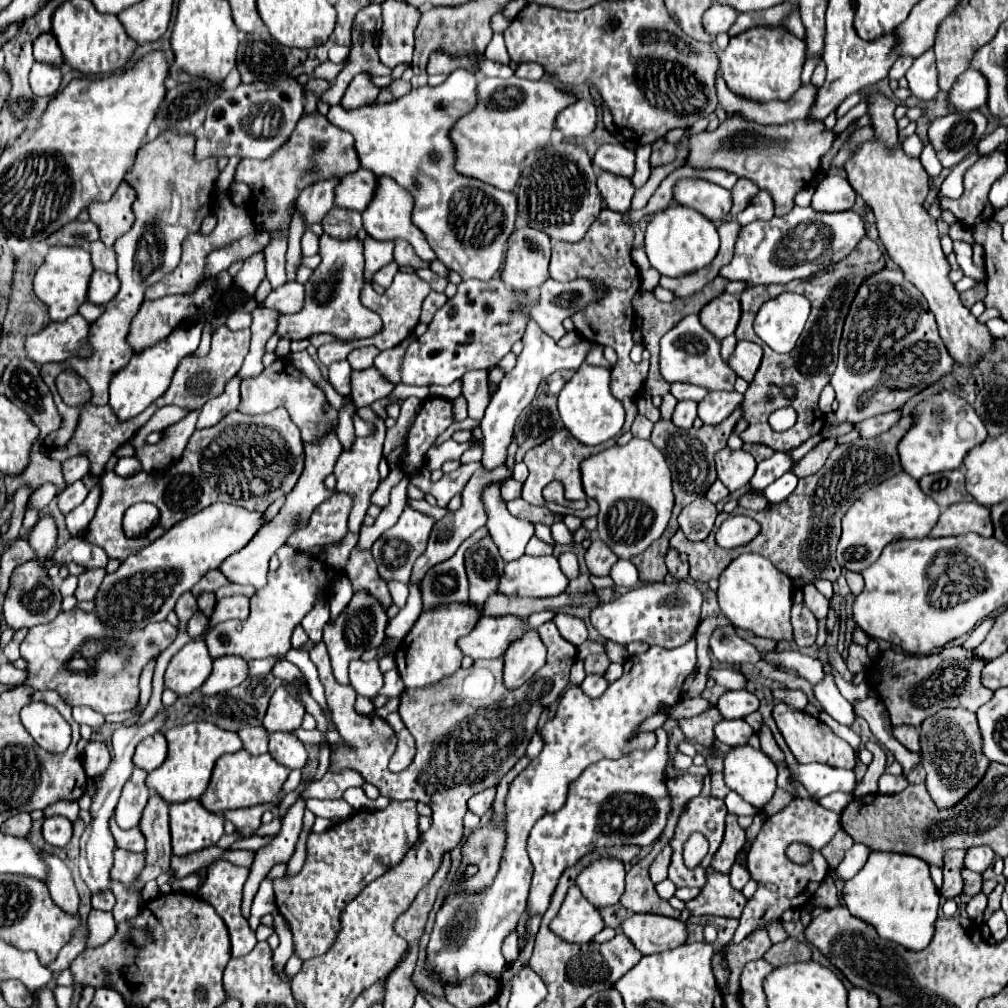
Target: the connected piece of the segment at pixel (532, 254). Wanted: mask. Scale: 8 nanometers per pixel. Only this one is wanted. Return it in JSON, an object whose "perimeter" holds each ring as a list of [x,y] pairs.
{"perimeter":[[[516,229],[508,239],[502,281],[516,291],[538,289],[548,279],[550,237],[538,229]]]}

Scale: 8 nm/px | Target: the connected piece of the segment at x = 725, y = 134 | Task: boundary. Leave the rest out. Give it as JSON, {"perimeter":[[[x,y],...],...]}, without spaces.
{"perimeter":[[[728,115],[718,129],[714,131],[700,131],[688,139],[688,159],[686,163],[694,169],[724,169],[728,173],[734,173],[738,177],[752,179],[760,189],[766,189],[776,207],[776,215],[782,217],[794,207],[794,195],[804,187],[804,183],[812,183],[816,173],[820,171],[820,161],[830,153],[834,147],[834,141],[840,137],[840,133],[834,133],[834,129],[826,129],[824,121],[816,119],[796,119],[788,121],[784,125],[760,125],[754,121],[748,121],[740,115]]]}

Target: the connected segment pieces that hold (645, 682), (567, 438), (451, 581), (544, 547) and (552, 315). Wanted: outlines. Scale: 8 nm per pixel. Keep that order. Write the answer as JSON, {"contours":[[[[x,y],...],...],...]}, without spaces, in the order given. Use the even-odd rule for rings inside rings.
{"contours":[[[[696,633],[690,637],[688,643],[680,645],[676,649],[668,651],[662,647],[650,647],[646,653],[628,657],[624,663],[624,675],[618,681],[610,683],[606,693],[598,699],[584,695],[584,691],[580,687],[570,687],[562,695],[554,719],[546,721],[546,725],[540,729],[540,735],[544,739],[542,753],[512,781],[512,785],[508,789],[506,803],[504,803],[506,805],[504,823],[502,823],[504,831],[506,831],[506,843],[504,843],[504,853],[500,859],[500,871],[496,873],[494,881],[488,887],[484,887],[476,893],[462,891],[462,889],[456,893],[450,893],[444,899],[444,905],[436,913],[436,923],[434,923],[428,947],[426,947],[426,971],[434,979],[440,979],[446,985],[456,985],[464,979],[470,979],[478,971],[492,979],[502,977],[502,973],[506,971],[506,961],[502,957],[502,943],[510,933],[516,931],[518,921],[526,909],[526,899],[528,899],[531,885],[532,863],[528,851],[526,851],[530,829],[542,815],[552,813],[564,805],[570,783],[574,783],[574,779],[578,779],[580,773],[586,767],[590,767],[592,763],[596,763],[600,759],[622,759],[622,757],[630,755],[632,751],[652,749],[656,745],[656,735],[654,733],[636,733],[636,729],[646,719],[656,715],[664,705],[676,705],[680,701],[682,685],[690,677],[690,673],[694,673],[694,669],[696,669]]],[[[562,429],[560,433],[554,433],[548,441],[544,441],[542,445],[536,445],[534,449],[530,449],[530,451],[524,455],[524,463],[528,465],[530,475],[528,475],[528,479],[524,481],[522,499],[528,501],[528,503],[532,503],[532,505],[548,507],[552,513],[560,513],[560,515],[572,513],[572,515],[582,517],[582,519],[584,519],[584,517],[590,517],[590,515],[596,515],[596,513],[598,513],[596,501],[588,499],[586,493],[584,493],[584,489],[582,489],[582,481],[580,481],[580,463],[582,463],[586,457],[592,457],[592,455],[596,455],[596,453],[608,449],[610,445],[614,445],[614,441],[616,441],[616,439],[590,447],[590,445],[584,445],[584,443],[576,441],[566,429]],[[554,479],[560,481],[560,483],[564,483],[564,487],[566,487],[566,497],[568,497],[568,499],[586,499],[586,501],[588,501],[588,507],[586,507],[584,511],[572,511],[572,509],[566,509],[566,507],[560,507],[560,505],[556,505],[556,503],[546,501],[544,495],[542,495],[542,489],[544,489],[550,481],[554,481]]],[[[480,527],[474,535],[470,535],[450,559],[434,565],[434,569],[428,569],[428,573],[424,575],[424,609],[436,609],[448,601],[468,601],[464,553],[468,547],[472,547],[472,543],[478,543],[482,537],[488,537],[486,527]]],[[[532,537],[528,541],[528,545],[526,545],[526,555],[550,555],[552,549],[554,547],[550,543],[546,543],[546,541],[538,539],[538,537]]],[[[548,279],[540,287],[540,305],[532,309],[532,319],[540,325],[544,333],[552,339],[560,339],[562,321],[574,313],[586,309],[590,303],[604,299],[608,289],[602,283],[592,279],[574,279],[574,281],[554,281]]]]}

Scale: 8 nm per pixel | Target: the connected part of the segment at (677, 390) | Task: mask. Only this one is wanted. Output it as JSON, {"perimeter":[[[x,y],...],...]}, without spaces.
{"perimeter":[[[672,383],[672,389],[670,393],[682,401],[682,399],[694,399],[694,401],[700,401],[708,389],[706,387],[698,387],[698,385],[690,385],[690,383]]]}

